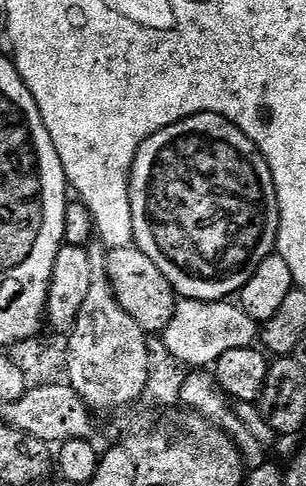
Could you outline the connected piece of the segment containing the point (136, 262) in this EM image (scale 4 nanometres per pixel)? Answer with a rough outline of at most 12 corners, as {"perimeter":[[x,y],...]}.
{"perimeter":[[134,244],[108,249],[121,308],[148,335],[167,327],[177,295]]}

